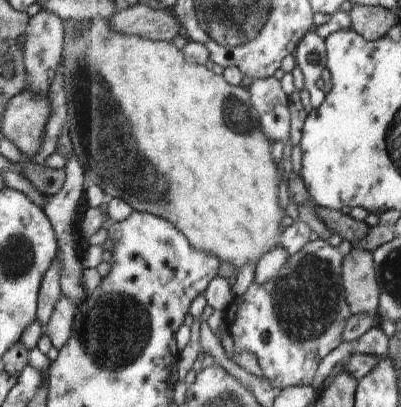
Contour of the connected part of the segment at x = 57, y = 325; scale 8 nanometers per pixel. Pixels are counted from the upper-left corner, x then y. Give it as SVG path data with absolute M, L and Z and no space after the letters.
M60 295L54 305L51 317L44 326L44 332L54 348L60 350L69 342L73 334L73 320L76 318L76 305L69 298Z

